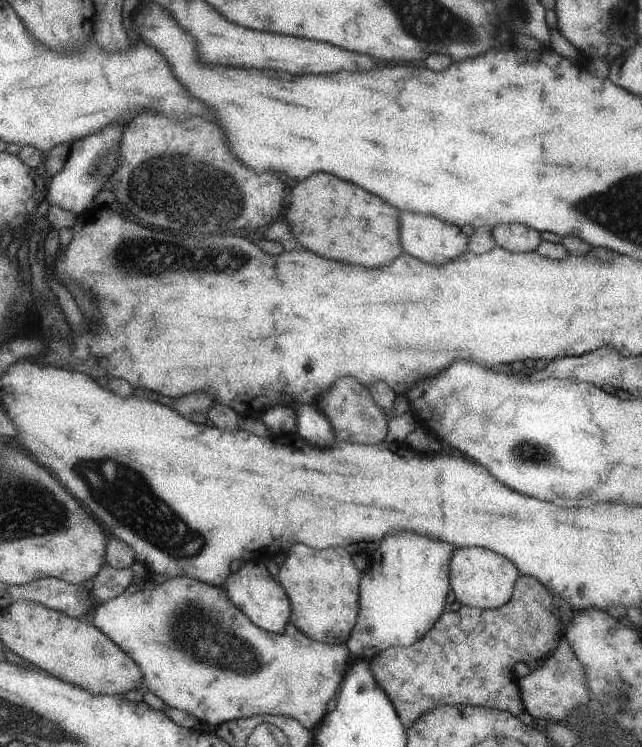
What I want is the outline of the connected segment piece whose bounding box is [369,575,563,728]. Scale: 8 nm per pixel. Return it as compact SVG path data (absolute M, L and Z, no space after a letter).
M520 575L517 577L512 597L504 605L494 609L477 609L471 606L461 605L457 611L445 611L436 620L433 628L413 642L411 646L390 646L380 650L375 657L369 660L372 674L376 682L380 684L385 694L396 707L400 715L400 721L411 726L416 718L419 718L427 710L433 710L439 706L479 705L499 711L509 711L511 714L521 714L523 704L519 698L519 690L515 686L511 664L521 662L533 662L549 654L559 636L561 636L563 624L560 616L553 610L553 600L547 594L547 590L539 584L535 578Z

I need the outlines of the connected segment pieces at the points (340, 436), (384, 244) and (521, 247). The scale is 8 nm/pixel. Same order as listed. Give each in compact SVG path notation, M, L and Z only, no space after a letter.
M337 378L337 382L328 390L327 393L321 394L313 402L317 410L328 419L338 441L352 442L360 445L379 444L387 436L387 422L391 416L400 415L404 412L411 411L408 399L404 395L396 395L391 408L391 415L385 414L377 406L376 401L372 398L368 387L357 382L355 378Z
M325 172L313 174L313 178L305 178L305 182L297 182L291 188L284 219L293 238L305 250L325 258L361 266L383 266L403 250L397 210L381 198Z
M500 224L491 231L496 246L512 253L534 251L541 242L539 233L522 224Z

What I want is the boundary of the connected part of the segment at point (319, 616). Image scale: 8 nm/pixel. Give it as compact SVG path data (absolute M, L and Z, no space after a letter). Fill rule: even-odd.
M303 544L288 548L277 572L277 582L284 587L293 605L290 623L315 642L330 645L343 644L351 636L359 609L357 584L360 584L360 578L343 548L313 550Z

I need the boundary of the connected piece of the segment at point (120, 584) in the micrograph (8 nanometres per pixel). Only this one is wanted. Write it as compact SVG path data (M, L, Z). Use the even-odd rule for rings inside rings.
M107 564L101 566L101 570L97 570L96 577L92 578L91 590L95 603L119 596L133 580L135 580L133 572L129 567L116 569Z

